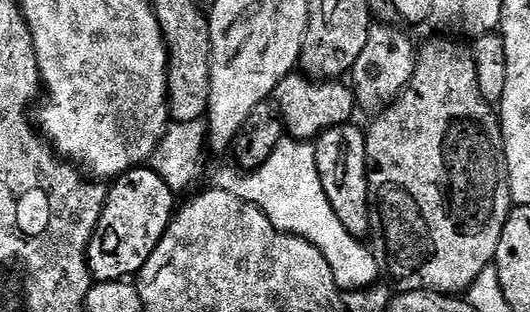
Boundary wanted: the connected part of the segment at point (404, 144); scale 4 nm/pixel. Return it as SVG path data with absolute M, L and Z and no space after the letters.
M456 39L440 40L444 41L432 41L425 49L419 50L411 86L373 120L376 122L372 126L367 126L368 227L370 248L385 278L389 277L396 285L404 285L400 287L413 293L460 295L475 283L476 276L482 270L489 268L495 262L498 239L502 239L502 227L506 227L506 219L514 208L514 202L508 186L508 164L504 158L504 136L500 130L500 118L497 110L484 98L482 91L478 91L471 48Z

